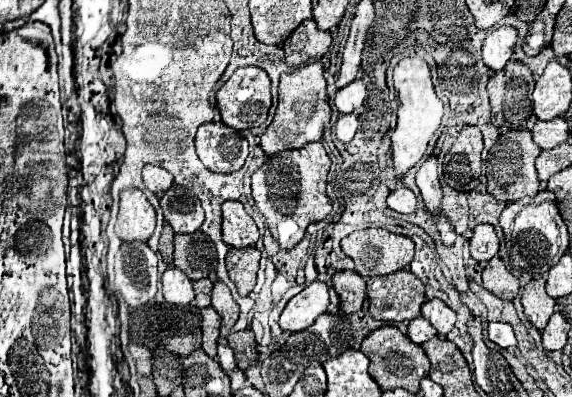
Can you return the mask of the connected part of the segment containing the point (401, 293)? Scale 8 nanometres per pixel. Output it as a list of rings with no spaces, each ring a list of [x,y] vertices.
[[[409,270],[367,280],[369,312],[375,320],[403,322],[421,316],[425,302],[423,282]]]

